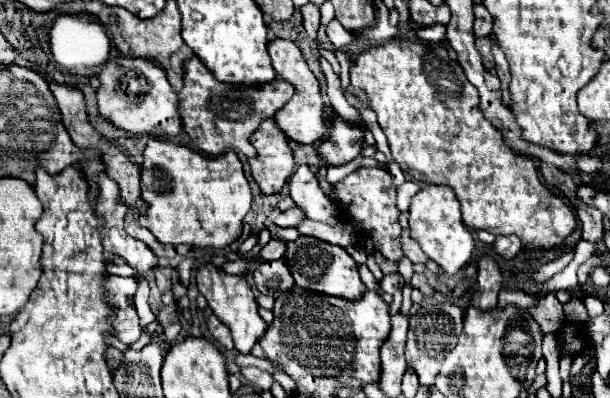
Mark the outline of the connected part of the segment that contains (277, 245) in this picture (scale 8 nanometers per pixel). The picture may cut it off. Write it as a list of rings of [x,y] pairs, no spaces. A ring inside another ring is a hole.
[[[271,236],[271,242],[263,246],[263,250],[259,252],[259,256],[261,256],[261,260],[271,260],[271,258],[283,258],[285,246],[287,246],[287,242],[285,242],[285,240],[281,240],[281,238],[273,238],[273,236]]]

